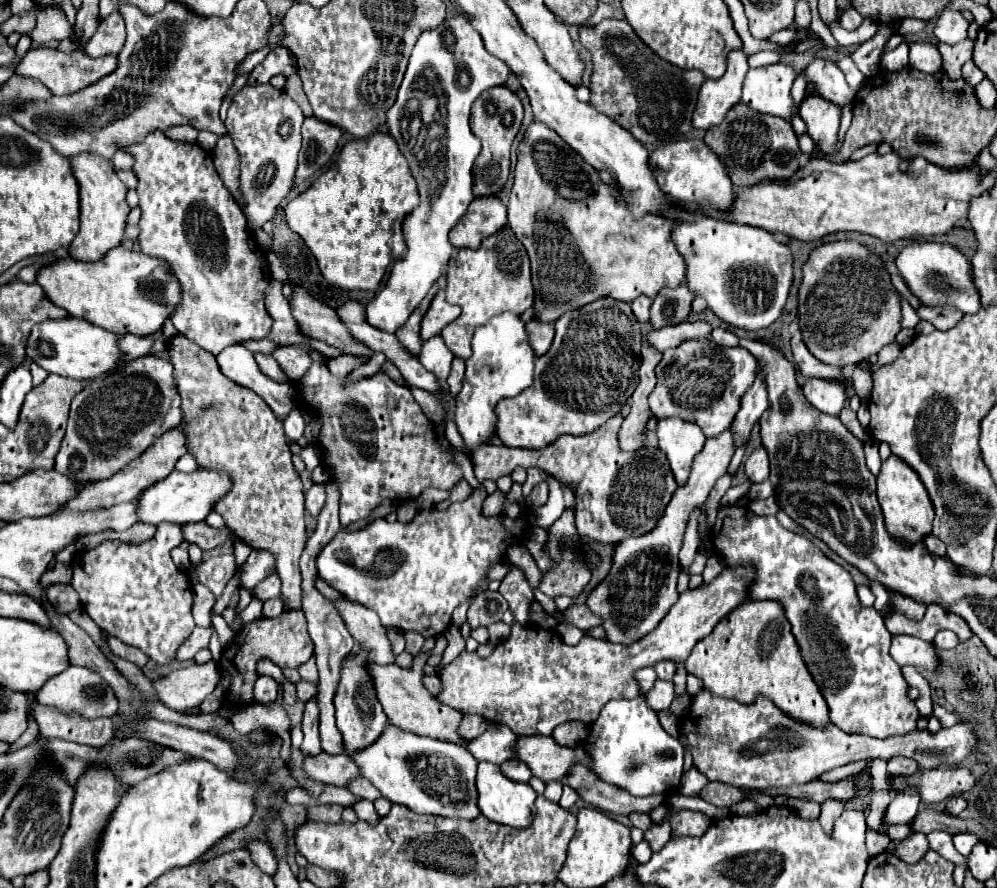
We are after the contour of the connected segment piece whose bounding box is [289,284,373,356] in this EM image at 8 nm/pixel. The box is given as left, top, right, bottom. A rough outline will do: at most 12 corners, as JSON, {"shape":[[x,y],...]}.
{"shape":[[295,284],[291,314],[301,332],[345,354],[371,356],[337,312]]}

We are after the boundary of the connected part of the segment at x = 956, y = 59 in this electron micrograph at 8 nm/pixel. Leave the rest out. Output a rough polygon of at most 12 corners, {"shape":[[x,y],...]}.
{"shape":[[973,40],[939,44],[943,70],[961,78],[961,66],[973,60]]}

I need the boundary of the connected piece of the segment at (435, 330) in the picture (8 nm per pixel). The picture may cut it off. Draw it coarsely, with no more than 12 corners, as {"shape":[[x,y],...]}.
{"shape":[[441,288],[421,322],[421,338],[441,334],[459,316]]}

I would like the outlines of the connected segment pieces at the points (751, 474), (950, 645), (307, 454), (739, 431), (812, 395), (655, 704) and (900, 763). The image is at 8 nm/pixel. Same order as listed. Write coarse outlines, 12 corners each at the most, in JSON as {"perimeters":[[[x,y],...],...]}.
{"perimeters":[[[757,448],[745,462],[745,474],[753,482],[769,478],[769,456]],[[941,630],[935,636],[937,648],[953,650],[959,646],[957,634]],[[311,442],[301,452],[301,460],[307,470],[317,468],[321,452]],[[763,374],[743,394],[735,416],[735,444],[741,446],[767,410]],[[809,378],[805,398],[821,412],[839,416],[849,384]],[[657,680],[645,692],[647,704],[657,712],[673,702],[673,682]],[[893,756],[887,764],[889,774],[913,774],[917,762]]]}

